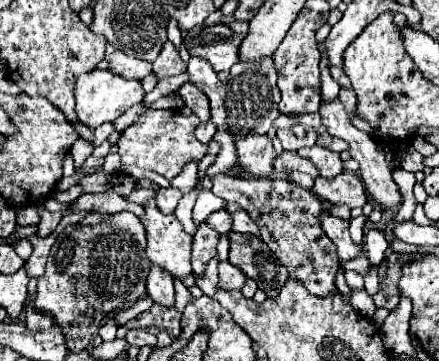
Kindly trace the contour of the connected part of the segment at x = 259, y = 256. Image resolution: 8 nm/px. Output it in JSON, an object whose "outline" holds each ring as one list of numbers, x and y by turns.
{"outline":[[230,231,228,239,230,239,228,261,240,267,246,273,246,277,258,281,258,287,266,291,268,297,276,297,280,287,286,283,288,273,286,267,278,263,270,247,266,247,266,243,256,235,238,235]]}

